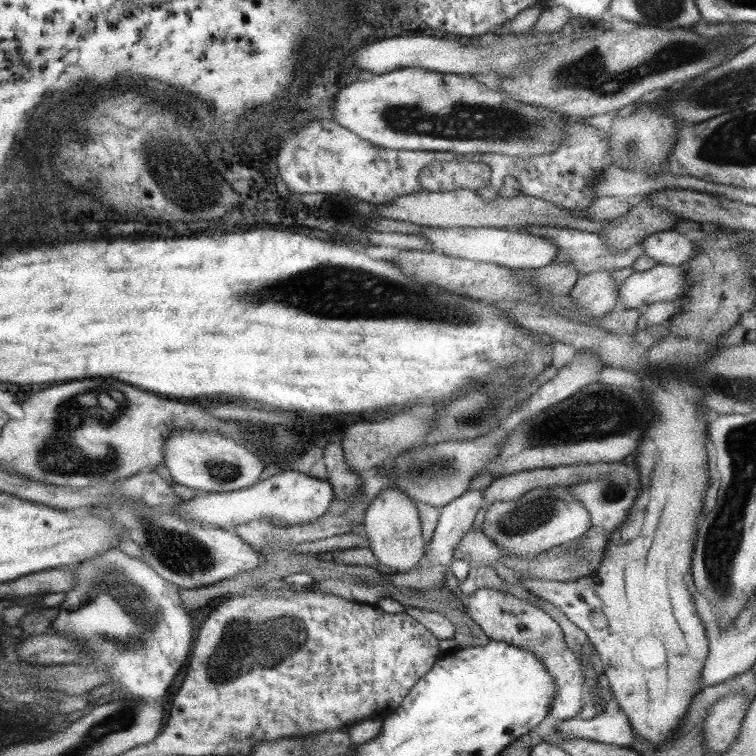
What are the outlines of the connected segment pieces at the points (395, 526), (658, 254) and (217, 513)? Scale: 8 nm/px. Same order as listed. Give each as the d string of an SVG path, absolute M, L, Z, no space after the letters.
M394 486L386 487L369 503L364 513L363 533L368 536L370 548L380 564L396 572L408 572L418 566L424 556L426 541L423 537L419 510L408 494Z
M674 228L649 234L640 242L640 245L644 247L644 255L663 265L684 265L692 256L696 256L696 250L698 250L692 237L678 233Z
M286 468L282 473L277 473L268 479L257 482L255 485L240 490L199 493L192 499L182 501L174 511L180 518L208 524L216 528L233 530L236 525L252 520L260 521L260 518L274 518L282 520L286 524L297 525L312 522L320 518L331 501L335 498L333 486L325 478L316 478L308 472L294 471Z

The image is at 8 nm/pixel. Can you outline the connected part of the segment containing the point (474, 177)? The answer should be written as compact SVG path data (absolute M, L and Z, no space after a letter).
M443 157L424 166L418 174L424 191L445 193L456 189L480 191L490 186L492 169L481 160L449 160Z

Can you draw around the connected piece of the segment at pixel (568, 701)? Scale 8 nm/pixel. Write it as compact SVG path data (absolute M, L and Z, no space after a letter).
M456 588L454 593L458 601L464 605L466 615L472 617L472 620L476 621L492 640L508 642L516 647L534 651L542 659L542 663L546 665L548 673L554 677L556 683L556 694L548 710L550 716L558 720L574 717L586 699L584 671L579 656L568 648L564 632L558 622L540 607L523 602L508 592L484 588L474 593L463 593Z

